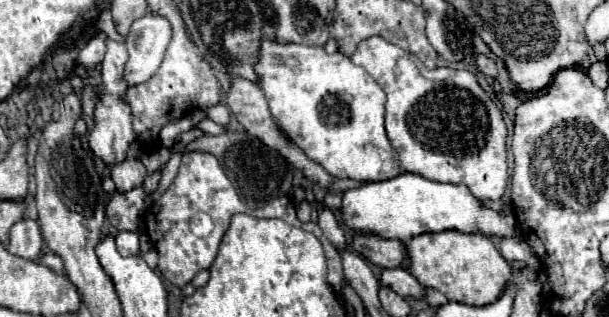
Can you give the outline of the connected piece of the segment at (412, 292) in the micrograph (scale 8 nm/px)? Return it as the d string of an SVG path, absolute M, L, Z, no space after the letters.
M384 269L380 283L390 287L394 293L398 293L404 299L426 299L426 289L420 285L420 281L410 275L406 269Z

